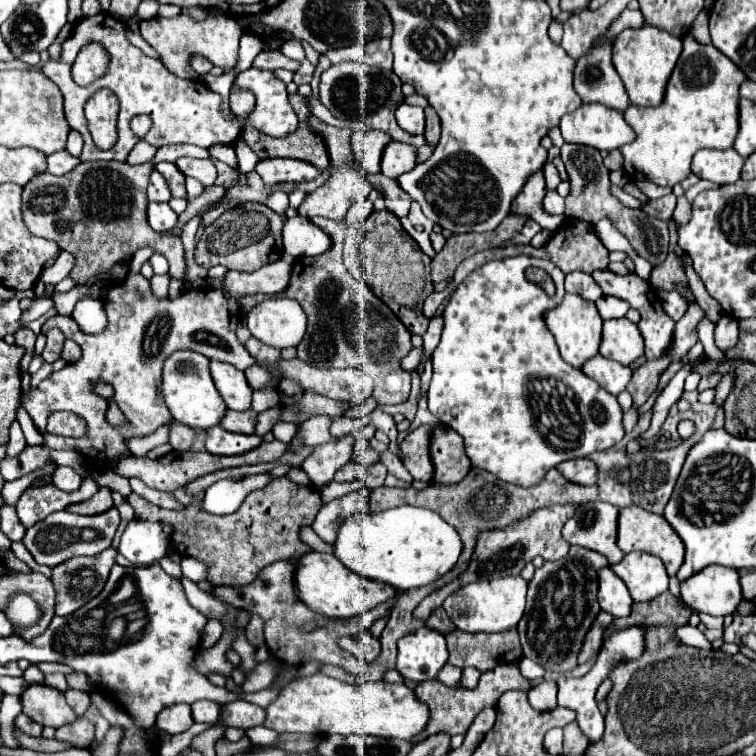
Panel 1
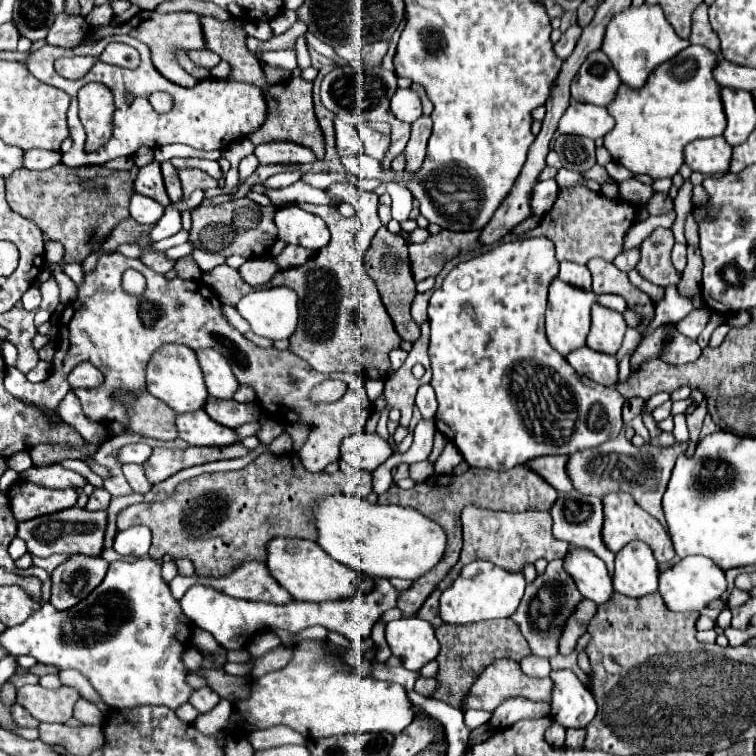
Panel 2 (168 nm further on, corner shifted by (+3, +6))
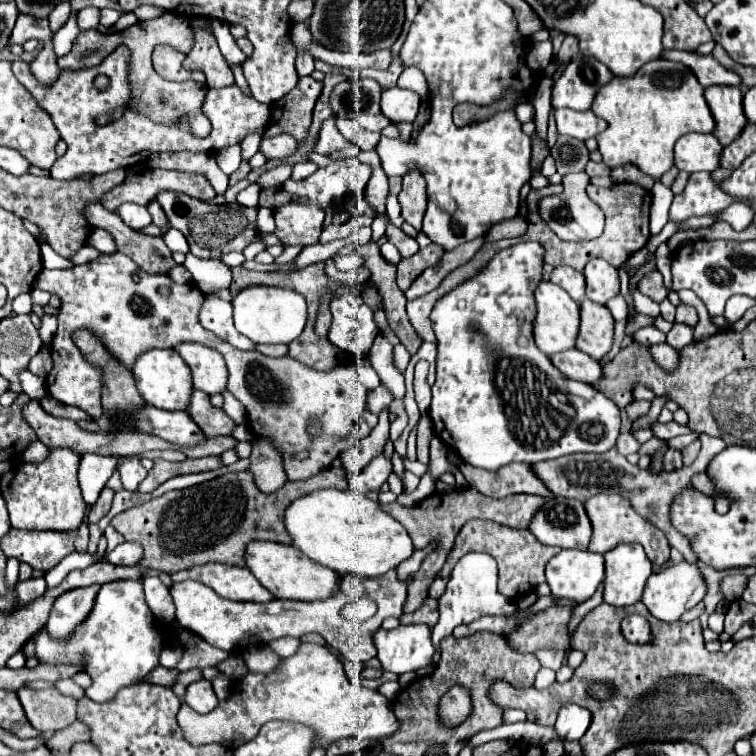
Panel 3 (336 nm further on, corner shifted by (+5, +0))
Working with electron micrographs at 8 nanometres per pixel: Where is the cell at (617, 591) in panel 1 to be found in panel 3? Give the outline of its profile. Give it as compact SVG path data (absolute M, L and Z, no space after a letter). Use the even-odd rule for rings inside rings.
M562 550L546 566L546 582L558 598L576 604L586 602L604 578L602 554L582 550Z

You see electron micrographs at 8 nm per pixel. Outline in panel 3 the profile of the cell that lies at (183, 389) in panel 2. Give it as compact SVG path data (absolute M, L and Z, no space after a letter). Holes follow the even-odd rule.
M158 348L148 350L136 360L132 374L136 378L138 392L148 404L160 410L186 410L190 406L190 398L194 392L192 374L176 350L158 350Z

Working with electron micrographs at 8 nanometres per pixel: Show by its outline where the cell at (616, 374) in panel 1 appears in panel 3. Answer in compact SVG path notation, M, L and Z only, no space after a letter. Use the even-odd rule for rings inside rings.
M570 348L570 350L564 350L562 354L554 354L550 356L550 360L562 374L586 384L596 384L604 374L602 364L590 358L588 354L580 352L578 348Z

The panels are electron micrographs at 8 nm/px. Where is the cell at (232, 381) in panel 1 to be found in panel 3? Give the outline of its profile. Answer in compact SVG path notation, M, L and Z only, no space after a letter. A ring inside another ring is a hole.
M180 344L176 350L192 370L196 390L202 390L208 396L222 394L226 390L228 370L220 352L202 344Z

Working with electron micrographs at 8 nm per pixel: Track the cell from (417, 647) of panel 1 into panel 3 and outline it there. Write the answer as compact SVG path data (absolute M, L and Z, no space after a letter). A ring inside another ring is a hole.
M398 626L394 630L376 630L374 644L378 660L384 670L404 674L416 672L432 664L434 644L430 640L430 626Z

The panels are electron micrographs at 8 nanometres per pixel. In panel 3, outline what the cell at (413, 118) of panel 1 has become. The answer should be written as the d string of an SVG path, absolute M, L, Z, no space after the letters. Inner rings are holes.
M398 86L382 92L382 112L392 122L414 122L420 106L420 96L412 90L402 90Z

